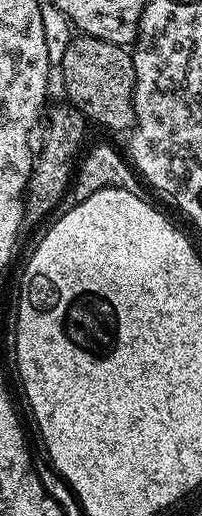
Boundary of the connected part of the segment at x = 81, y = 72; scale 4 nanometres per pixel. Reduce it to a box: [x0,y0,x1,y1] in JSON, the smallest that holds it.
[59,36,135,131]

